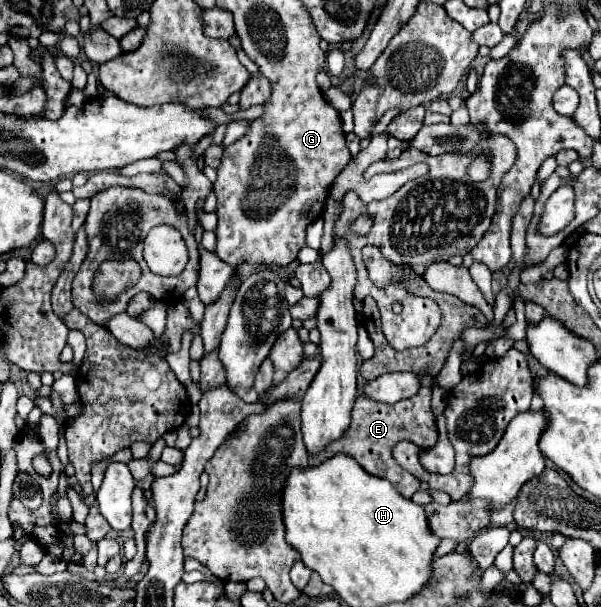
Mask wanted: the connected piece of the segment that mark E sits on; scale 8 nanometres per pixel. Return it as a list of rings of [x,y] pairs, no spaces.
[[[421,387],[419,393],[411,399],[399,401],[395,405],[391,405],[389,409],[379,409],[379,403],[369,399],[369,397],[359,397],[355,401],[353,407],[353,421],[349,427],[349,433],[343,435],[341,439],[333,441],[319,457],[311,457],[309,463],[313,465],[313,461],[323,461],[329,459],[337,453],[345,453],[349,457],[353,457],[369,475],[381,477],[391,481],[391,485],[403,495],[403,497],[411,497],[421,481],[415,479],[409,471],[405,471],[403,467],[399,467],[393,459],[393,447],[399,441],[411,441],[415,443],[419,449],[429,449],[437,443],[437,427],[435,427],[435,417],[431,413],[431,387]]]

